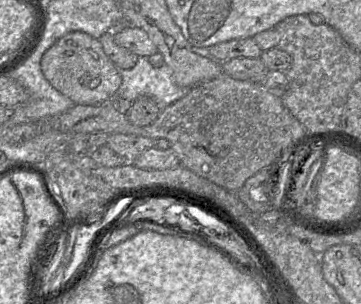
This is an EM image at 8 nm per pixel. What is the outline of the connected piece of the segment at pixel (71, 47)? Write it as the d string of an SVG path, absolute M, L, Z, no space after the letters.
M81 31L58 39L42 56L41 70L46 80L75 105L97 105L116 97L122 83L120 70L105 54L99 39Z

